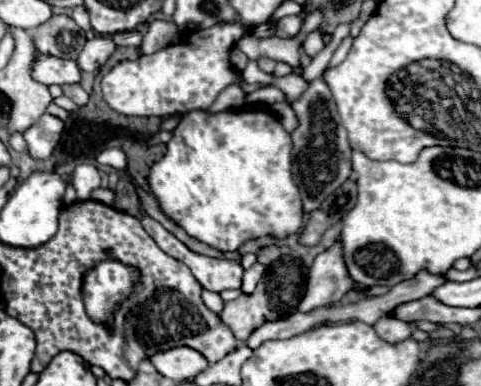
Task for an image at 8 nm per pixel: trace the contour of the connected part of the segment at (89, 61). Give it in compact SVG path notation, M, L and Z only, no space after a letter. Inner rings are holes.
M96 36L86 42L84 50L78 56L78 64L84 72L94 72L102 64L106 64L106 60L114 54L114 50L116 50L116 44L112 42L110 36Z

